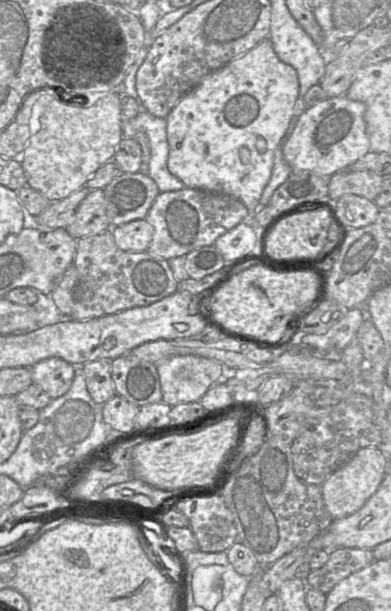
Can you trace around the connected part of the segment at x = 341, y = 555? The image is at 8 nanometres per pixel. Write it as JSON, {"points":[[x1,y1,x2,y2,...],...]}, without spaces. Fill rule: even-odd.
{"points":[[339,547,329,551,328,561,319,569,311,570,307,576,308,588,326,595,343,579,357,572,375,559,371,549]]}

